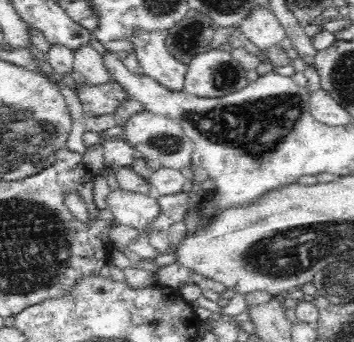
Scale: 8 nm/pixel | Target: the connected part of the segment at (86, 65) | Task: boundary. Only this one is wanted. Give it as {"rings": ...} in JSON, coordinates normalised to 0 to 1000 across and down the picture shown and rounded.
{"rings":[[[257,135],[223,140],[223,149],[212,152],[209,193],[218,225],[257,251],[285,254],[325,237],[299,193],[294,161]]]}

